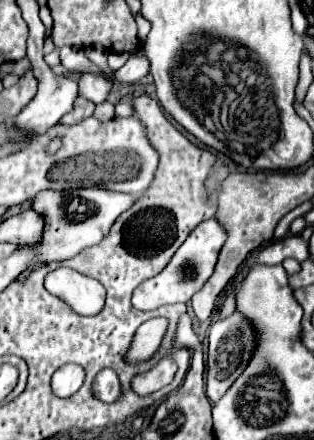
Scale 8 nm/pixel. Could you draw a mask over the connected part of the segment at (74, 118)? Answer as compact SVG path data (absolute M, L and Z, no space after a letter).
M89 102L89 108L81 108L79 104L75 104L75 108L71 110L71 114L69 116L63 116L61 122L63 124L79 124L81 120L85 120L91 114L93 114L93 104L91 102Z

